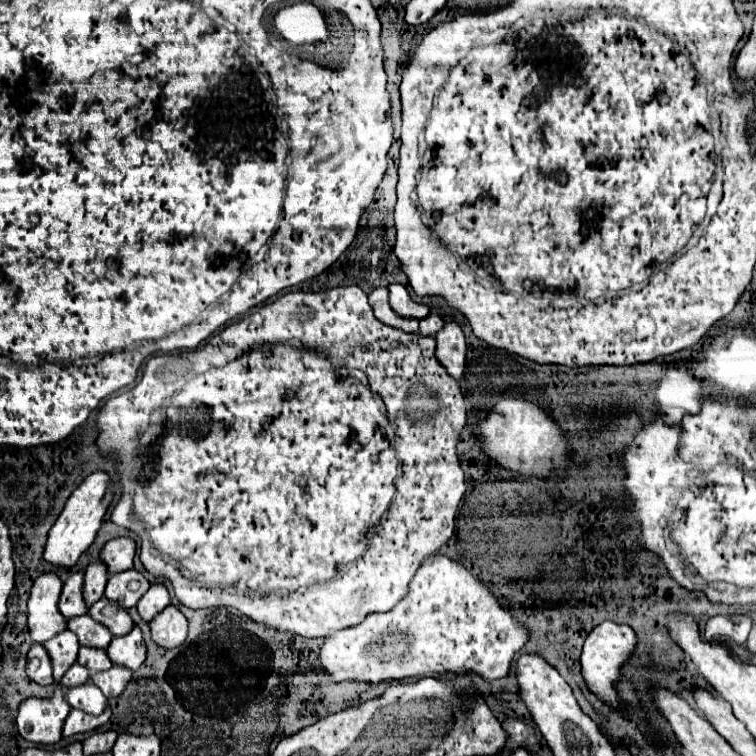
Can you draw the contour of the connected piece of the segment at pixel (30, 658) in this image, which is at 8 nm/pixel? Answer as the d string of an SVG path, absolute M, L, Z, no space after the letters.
M33 644L29 654L27 654L27 676L41 684L41 686L47 686L47 684L53 684L53 676L51 676L51 664L49 664L49 656L45 652L43 646L39 644Z

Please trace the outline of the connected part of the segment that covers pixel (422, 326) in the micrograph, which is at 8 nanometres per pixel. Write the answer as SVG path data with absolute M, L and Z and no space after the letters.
M429 314L425 320L419 322L419 334L421 336L435 336L443 328L443 318L437 314Z

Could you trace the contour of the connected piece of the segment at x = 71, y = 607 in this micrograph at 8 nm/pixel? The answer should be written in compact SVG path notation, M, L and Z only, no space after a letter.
M73 572L63 584L63 592L59 596L59 612L67 620L87 614L85 604L81 604L81 588L83 588L83 572Z

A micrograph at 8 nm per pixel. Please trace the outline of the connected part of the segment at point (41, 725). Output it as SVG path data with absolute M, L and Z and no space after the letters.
M57 686L53 698L27 698L17 714L19 734L33 744L57 744L61 740L61 728L69 714L63 692Z

